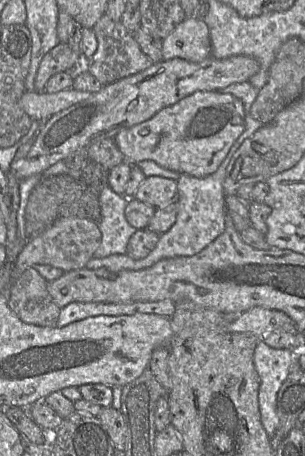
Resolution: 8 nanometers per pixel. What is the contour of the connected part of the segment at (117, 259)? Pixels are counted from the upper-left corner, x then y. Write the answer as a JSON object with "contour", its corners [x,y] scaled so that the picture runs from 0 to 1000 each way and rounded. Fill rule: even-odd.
{"contour":[[[744,338],[731,355],[702,379],[643,390],[616,382],[593,382],[580,395],[580,432],[587,463],[570,493],[528,513],[511,539],[472,566],[443,570],[413,557],[370,557],[341,566],[305,566],[282,579],[282,590],[344,588],[364,596],[400,592],[466,592],[495,586],[518,572],[587,561],[633,561],[666,548],[738,504],[741,447],[731,397],[741,371],[767,338]]]}

